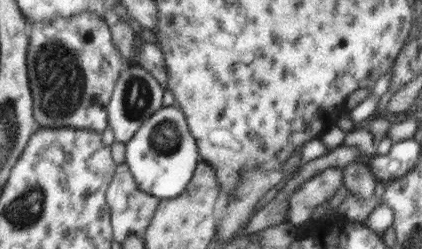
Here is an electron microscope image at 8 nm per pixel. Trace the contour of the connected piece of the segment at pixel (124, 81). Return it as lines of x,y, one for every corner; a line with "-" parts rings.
125,67
120,78
116,80
112,91
111,101
107,106
107,128
113,131
114,141
125,143
135,133
135,130
151,115
162,108
161,95
165,89
161,88
155,79
141,67

